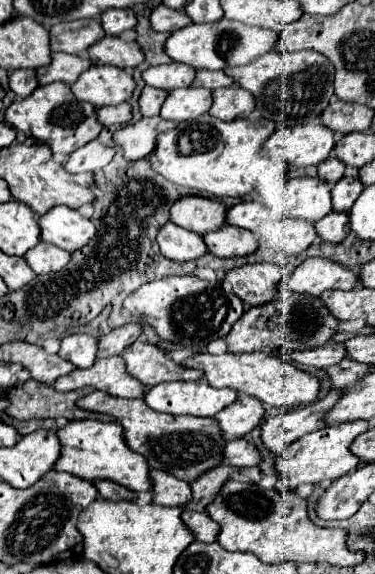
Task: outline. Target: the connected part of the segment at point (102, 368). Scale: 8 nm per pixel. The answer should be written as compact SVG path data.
M121 355L97 359L91 369L75 369L73 373L61 377L53 387L57 391L75 391L87 385L93 385L99 391L107 391L109 395L117 397L145 395L145 385L127 371Z

